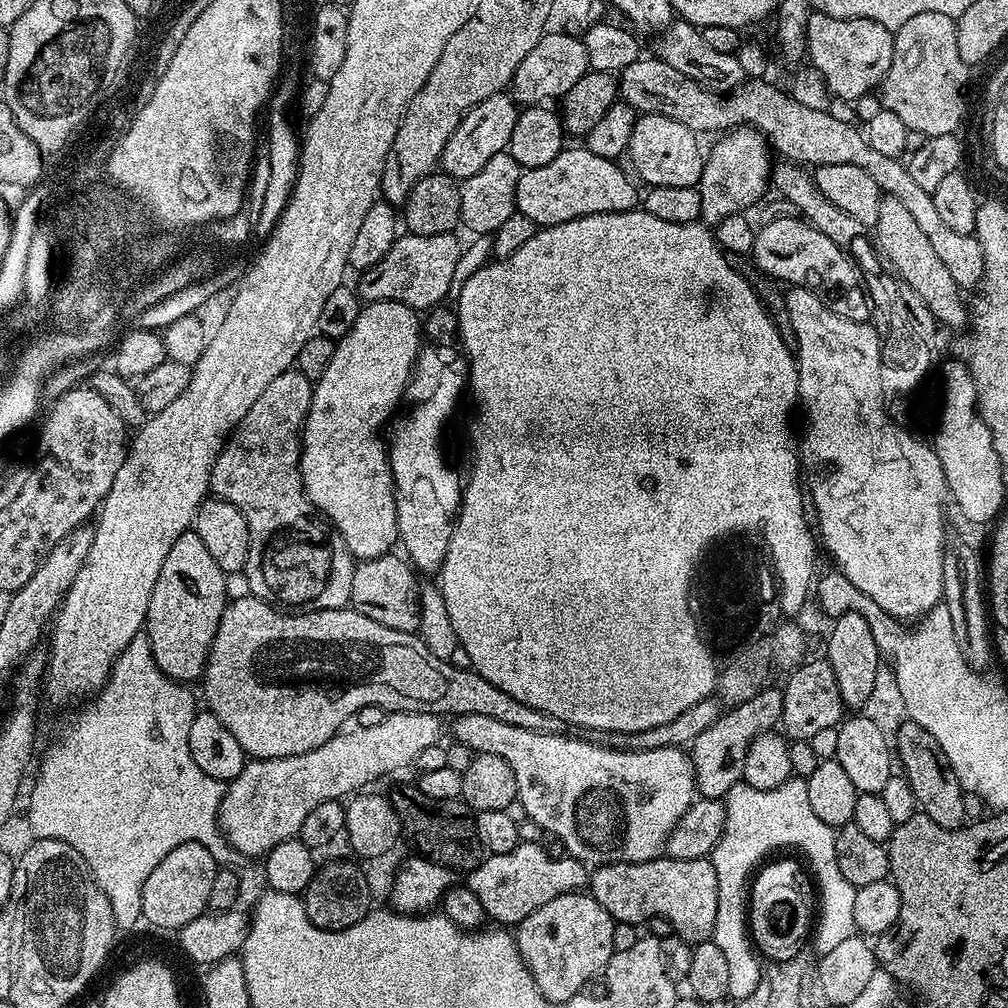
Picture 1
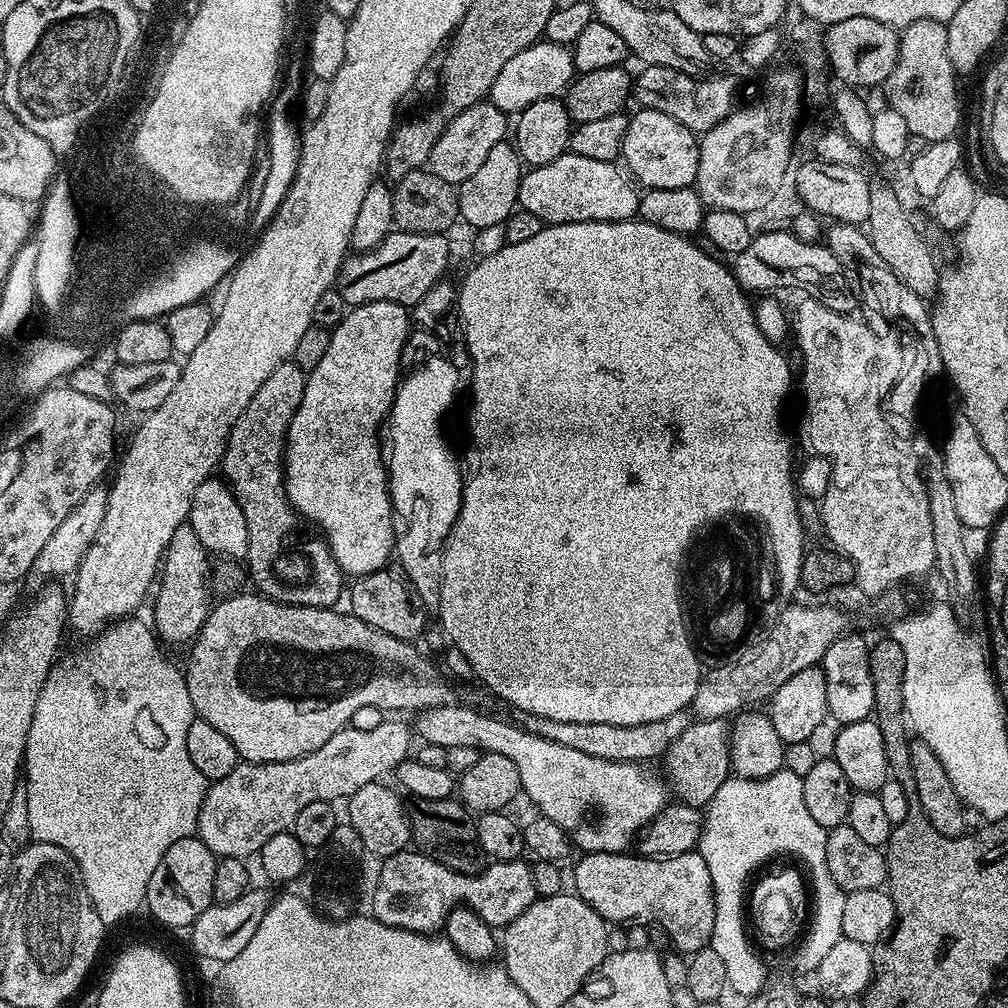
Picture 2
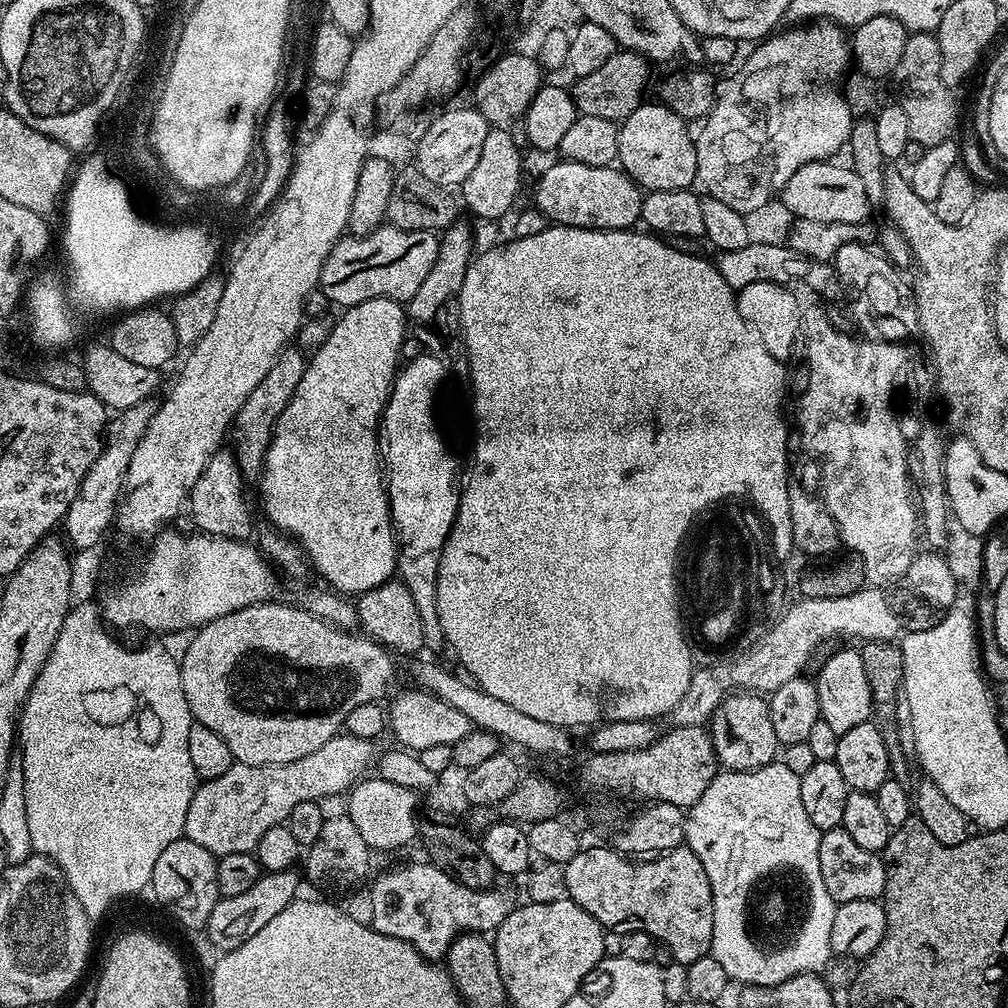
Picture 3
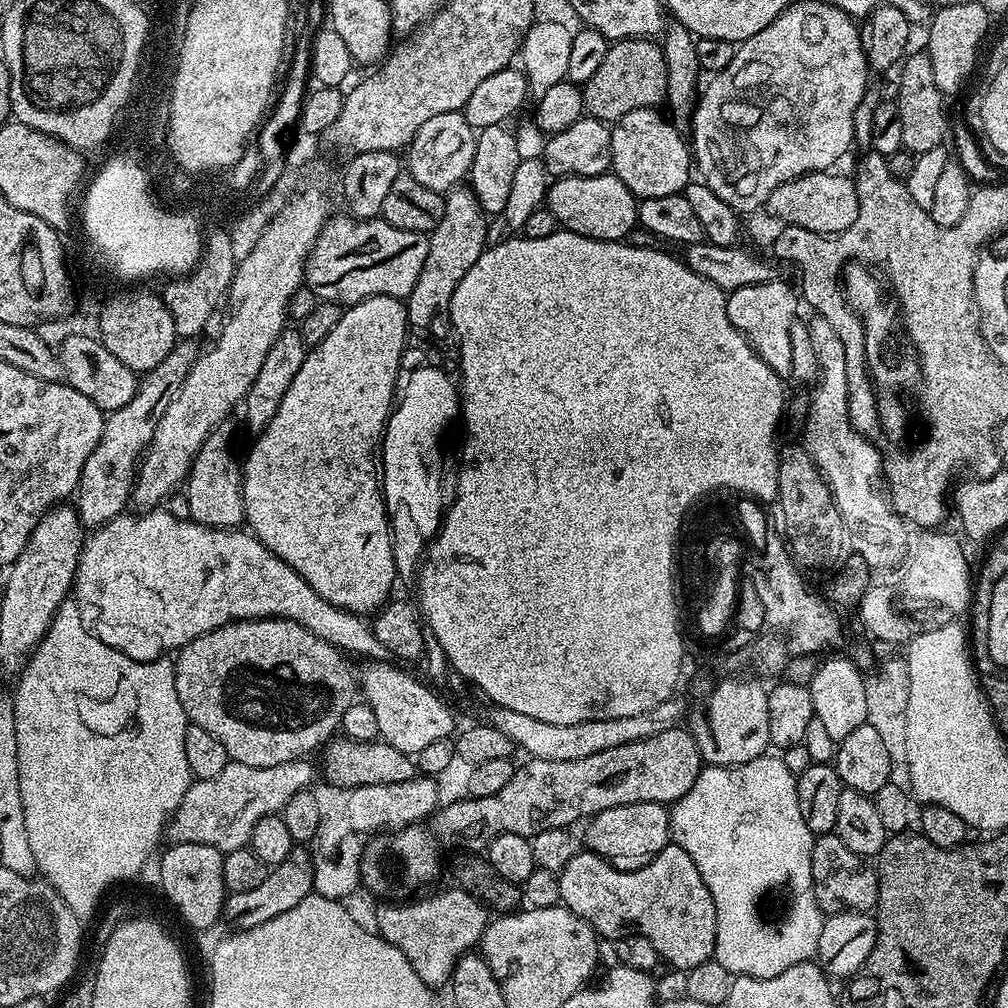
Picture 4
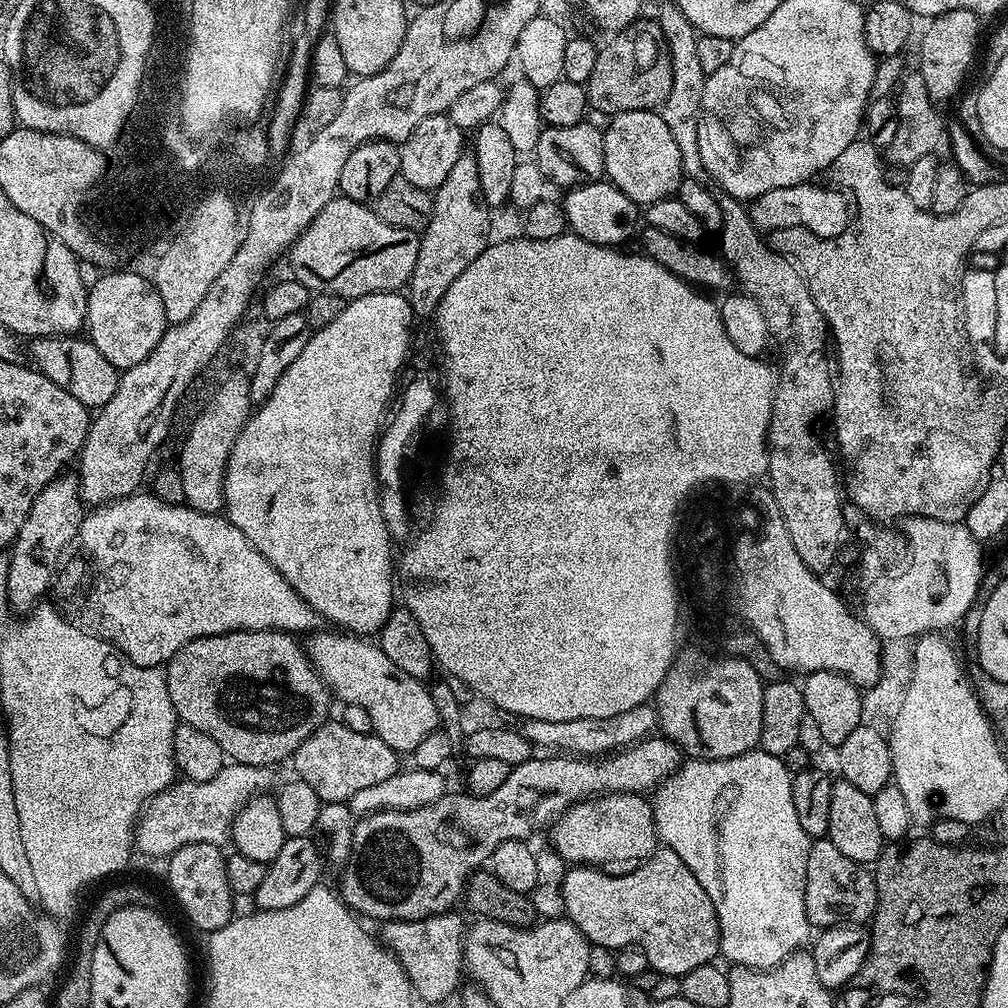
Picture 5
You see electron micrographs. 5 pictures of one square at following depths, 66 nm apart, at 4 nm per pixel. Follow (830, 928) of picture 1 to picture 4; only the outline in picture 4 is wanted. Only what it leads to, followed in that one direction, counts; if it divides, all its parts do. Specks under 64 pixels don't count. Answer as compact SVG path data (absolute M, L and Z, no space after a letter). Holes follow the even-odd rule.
M765 754L754 758L754 762L746 762L730 768L704 766L701 767L694 786L690 786L690 790L686 790L686 794L682 794L682 798L670 808L672 840L678 846L682 846L682 850L686 850L686 854L690 854L694 866L698 866L698 874L702 874L702 882L706 882L706 890L710 890L710 898L714 898L716 907L716 954L714 958L722 966L726 966L726 970L732 973L733 977L774 978L774 974L782 974L782 970L790 970L790 966L794 966L798 962L812 960L818 950L818 938L822 938L822 926L826 916L820 911L812 885L812 842L814 837L806 826L806 822L802 822L802 810L798 806L796 777L797 775L791 773L783 764L781 757L776 754ZM771 892L788 892L788 904L782 905L773 916L764 916L763 910L760 909L760 903Z

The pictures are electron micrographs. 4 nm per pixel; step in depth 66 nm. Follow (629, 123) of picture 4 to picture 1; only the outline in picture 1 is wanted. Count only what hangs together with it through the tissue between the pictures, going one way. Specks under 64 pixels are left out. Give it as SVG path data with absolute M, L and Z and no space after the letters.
M640 114L636 117L634 134L630 134L630 146L627 159L632 159L636 167L635 175L645 180L648 186L690 186L697 187L700 175L704 173L705 153L700 153L697 133L682 126L682 122L674 122L674 118L666 118L658 114Z

